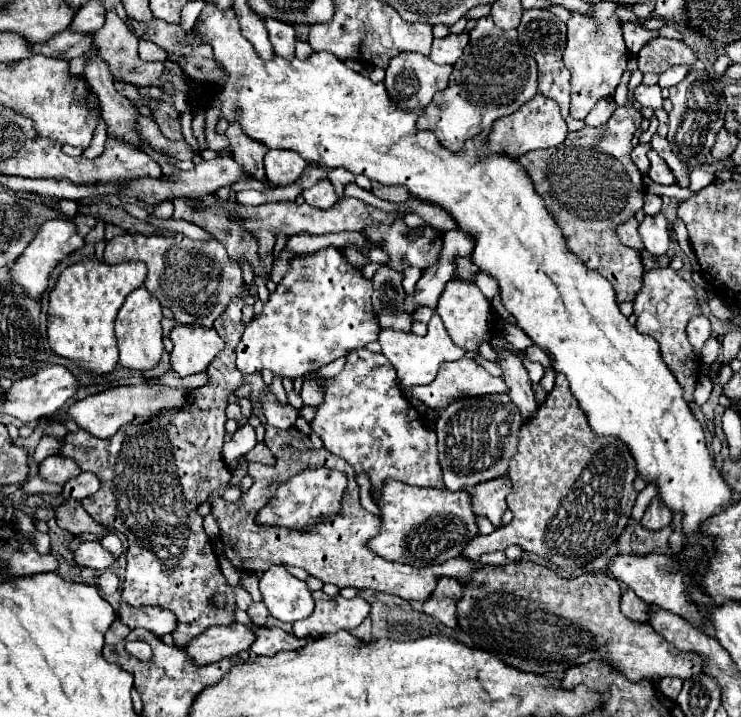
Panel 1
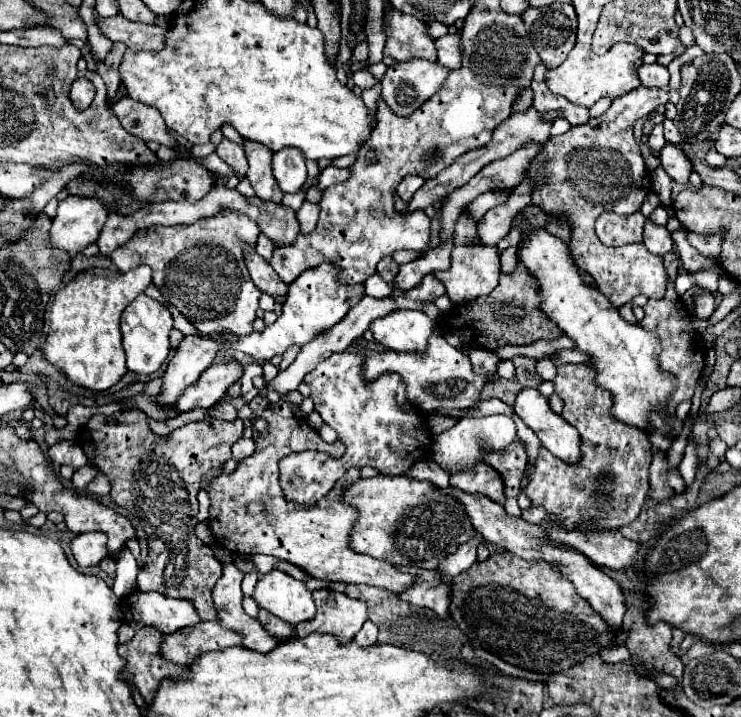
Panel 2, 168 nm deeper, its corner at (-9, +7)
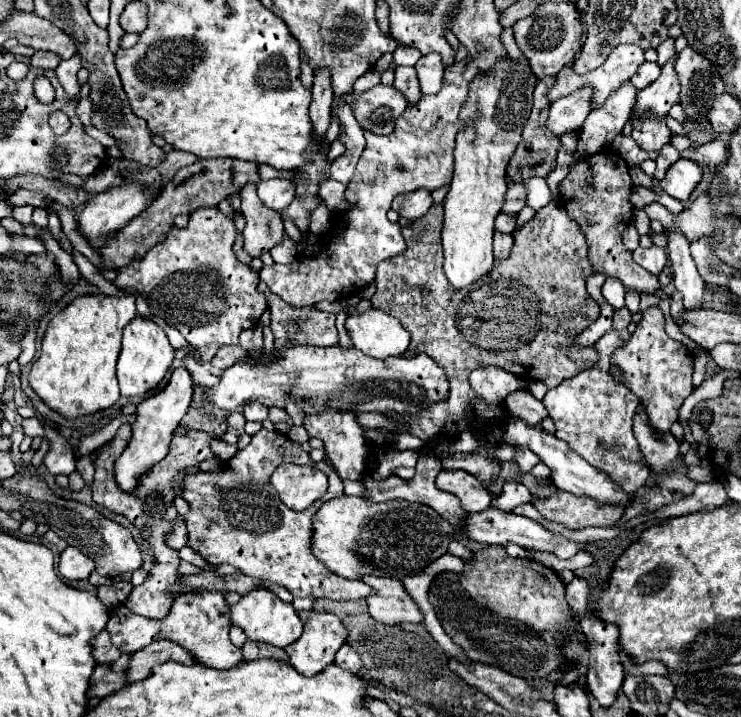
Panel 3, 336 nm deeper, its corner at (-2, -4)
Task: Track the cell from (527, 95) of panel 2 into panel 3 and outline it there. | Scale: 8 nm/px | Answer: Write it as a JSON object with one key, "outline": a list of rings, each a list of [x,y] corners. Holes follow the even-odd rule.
{"outline":[[[507,58],[495,64],[495,72],[477,76],[469,86],[469,98],[459,116],[463,122],[467,122],[467,128],[463,128],[457,136],[455,174],[443,200],[443,270],[455,290],[483,280],[493,268],[493,222],[509,188],[507,164],[519,146],[523,126],[531,114],[535,84],[537,78],[527,60],[517,62]]]}

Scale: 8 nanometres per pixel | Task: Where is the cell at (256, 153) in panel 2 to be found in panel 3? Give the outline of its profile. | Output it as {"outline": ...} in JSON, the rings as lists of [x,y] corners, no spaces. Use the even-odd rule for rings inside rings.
{"outline":[[[245,184],[245,188],[239,192],[239,198],[241,212],[247,220],[247,226],[243,230],[245,252],[253,254],[253,258],[259,258],[283,240],[283,220],[279,212],[267,208],[259,200],[255,184]]]}

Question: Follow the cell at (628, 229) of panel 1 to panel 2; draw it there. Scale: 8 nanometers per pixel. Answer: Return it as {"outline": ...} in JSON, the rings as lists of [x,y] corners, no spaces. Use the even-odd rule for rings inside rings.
{"outline":[[[638,211],[628,217],[616,213],[602,213],[596,221],[596,235],[604,245],[618,247],[626,243],[640,243],[646,217]]]}

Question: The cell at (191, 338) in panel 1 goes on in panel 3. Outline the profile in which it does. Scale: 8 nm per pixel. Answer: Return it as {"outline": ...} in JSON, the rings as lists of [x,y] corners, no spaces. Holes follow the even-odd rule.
{"outline":[[[175,368],[167,386],[159,394],[149,396],[147,400],[137,404],[137,422],[133,424],[133,436],[131,436],[125,452],[115,462],[115,478],[117,478],[117,484],[125,492],[133,492],[139,476],[143,472],[147,472],[155,462],[165,458],[165,454],[169,452],[171,434],[179,426],[181,418],[187,414],[187,408],[191,404],[191,396],[193,396],[193,378],[191,378],[189,370]]]}

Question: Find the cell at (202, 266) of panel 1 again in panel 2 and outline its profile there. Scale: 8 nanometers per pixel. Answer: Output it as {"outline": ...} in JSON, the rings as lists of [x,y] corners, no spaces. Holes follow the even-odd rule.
{"outline":[[[222,211],[192,225],[150,227],[136,233],[126,245],[114,249],[112,263],[120,271],[138,265],[152,269],[152,283],[162,297],[174,305],[200,335],[232,333],[236,337],[250,335],[256,319],[260,291],[254,289],[242,255],[242,241],[254,245],[260,235],[256,221],[234,211]]]}

